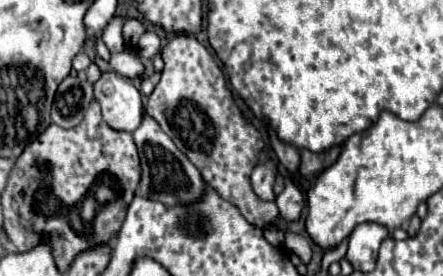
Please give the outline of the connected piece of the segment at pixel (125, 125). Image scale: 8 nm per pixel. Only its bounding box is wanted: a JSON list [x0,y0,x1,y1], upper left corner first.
[95,73,143,133]

